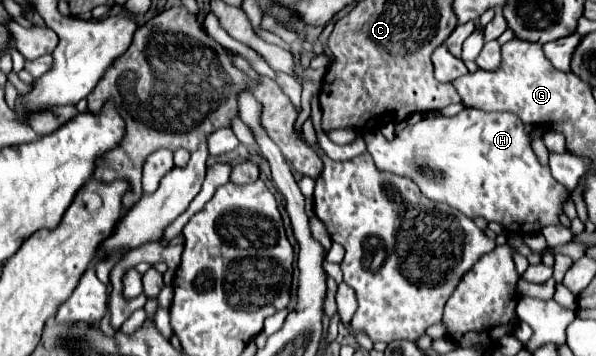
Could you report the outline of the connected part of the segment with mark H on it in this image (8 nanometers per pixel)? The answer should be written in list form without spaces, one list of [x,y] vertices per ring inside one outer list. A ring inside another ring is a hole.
[[[463,109],[453,117],[435,117],[421,119],[415,125],[407,125],[403,131],[395,133],[389,141],[381,131],[365,131],[363,139],[367,141],[367,151],[373,155],[375,165],[381,171],[391,171],[401,177],[409,177],[417,183],[421,193],[437,203],[447,203],[449,207],[465,213],[467,217],[485,217],[503,225],[511,233],[539,233],[547,223],[557,223],[563,213],[563,203],[569,197],[569,191],[555,183],[551,171],[543,167],[533,153],[525,125],[517,115],[511,113],[487,113],[481,109]]]

